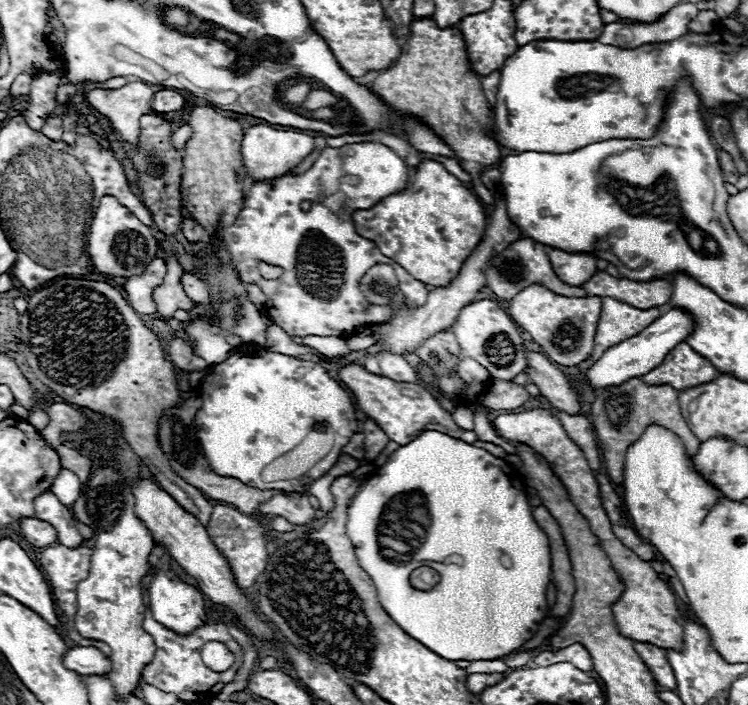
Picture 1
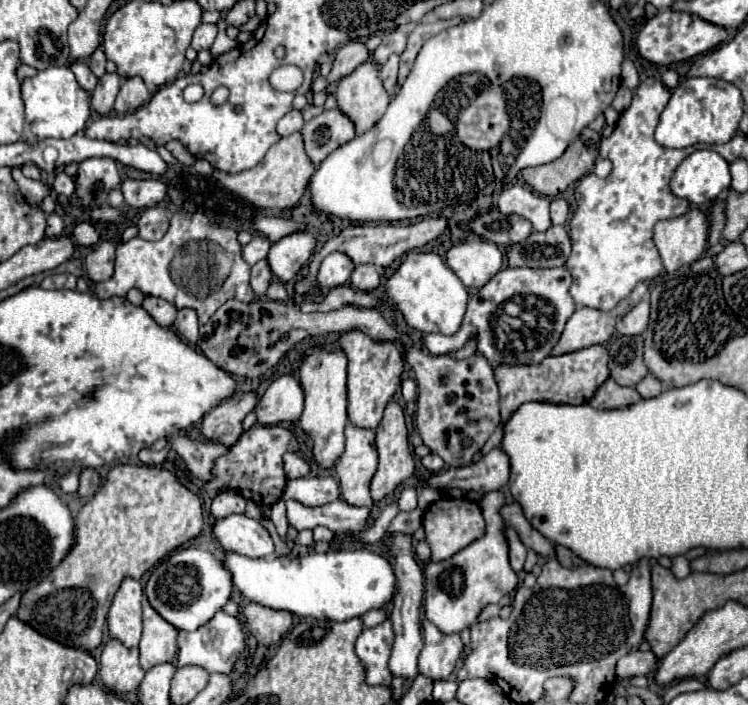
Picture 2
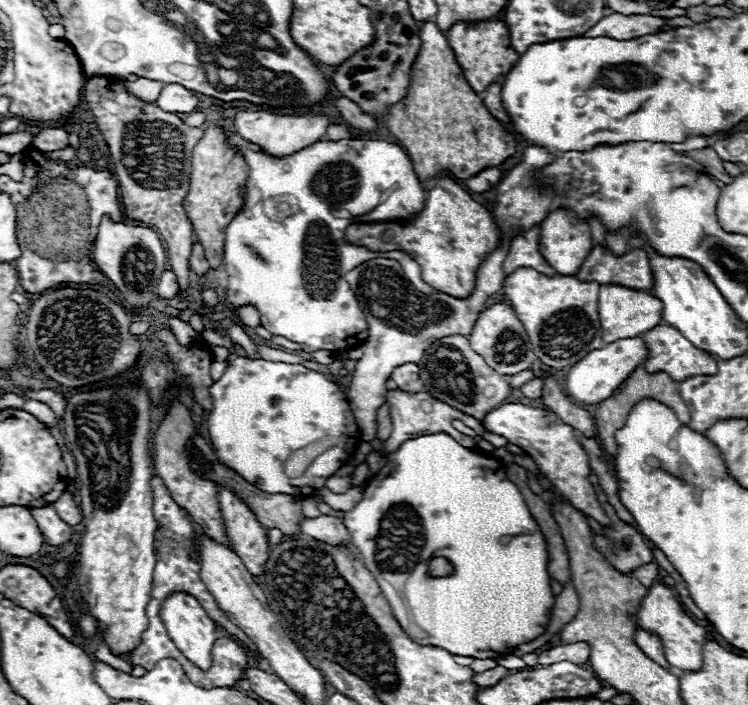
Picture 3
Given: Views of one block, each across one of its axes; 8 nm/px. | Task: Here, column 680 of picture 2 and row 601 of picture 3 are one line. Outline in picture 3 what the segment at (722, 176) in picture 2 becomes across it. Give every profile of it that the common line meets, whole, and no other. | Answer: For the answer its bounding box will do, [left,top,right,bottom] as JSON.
[160,592,218,670]

